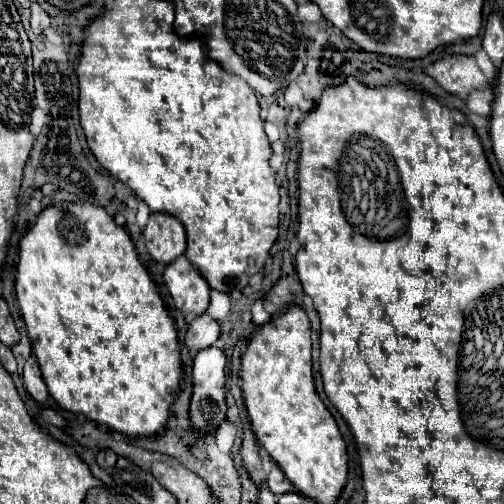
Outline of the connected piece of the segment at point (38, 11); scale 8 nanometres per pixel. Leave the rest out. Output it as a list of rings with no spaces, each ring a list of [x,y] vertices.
[[[32,4],[32,18],[30,18],[30,26],[32,26],[32,30],[34,30],[34,34],[38,36],[38,34],[42,34],[48,26],[50,26],[50,16],[42,10],[42,6],[40,4]]]

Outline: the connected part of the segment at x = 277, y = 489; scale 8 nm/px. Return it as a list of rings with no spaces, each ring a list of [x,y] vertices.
[[[274,466],[274,468],[270,470],[270,474],[268,474],[268,478],[266,478],[266,484],[268,484],[270,492],[276,494],[276,496],[282,496],[282,494],[286,494],[286,492],[292,490],[290,480],[284,476],[284,472],[282,472],[278,466]]]

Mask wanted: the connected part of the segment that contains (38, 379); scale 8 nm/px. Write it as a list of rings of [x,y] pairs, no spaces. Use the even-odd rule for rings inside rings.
[[[30,356],[26,360],[22,376],[24,376],[24,384],[26,384],[26,390],[30,392],[30,396],[34,400],[38,400],[38,402],[46,402],[48,388],[46,388],[44,380],[42,380],[42,372],[40,372],[40,366],[38,366],[38,362],[36,362],[34,356]]]

